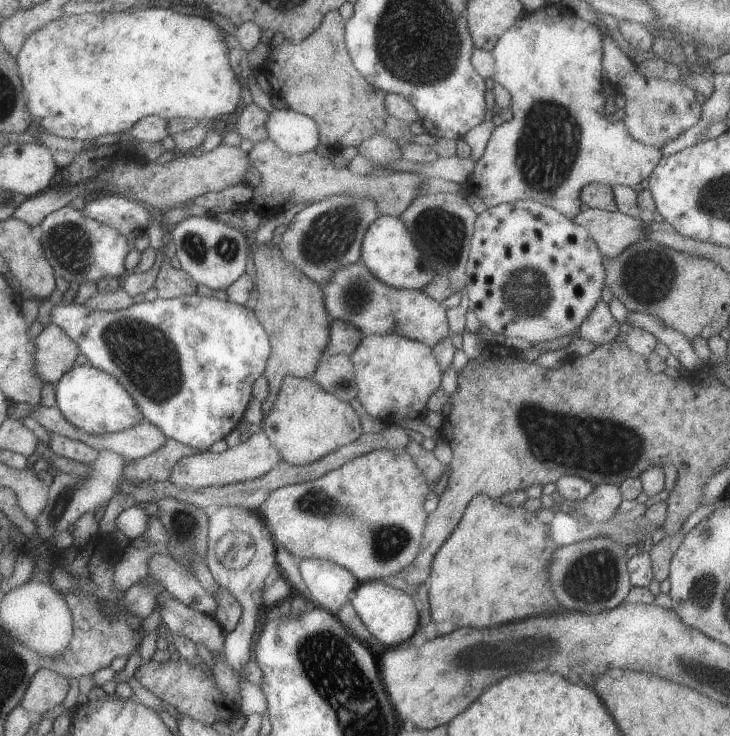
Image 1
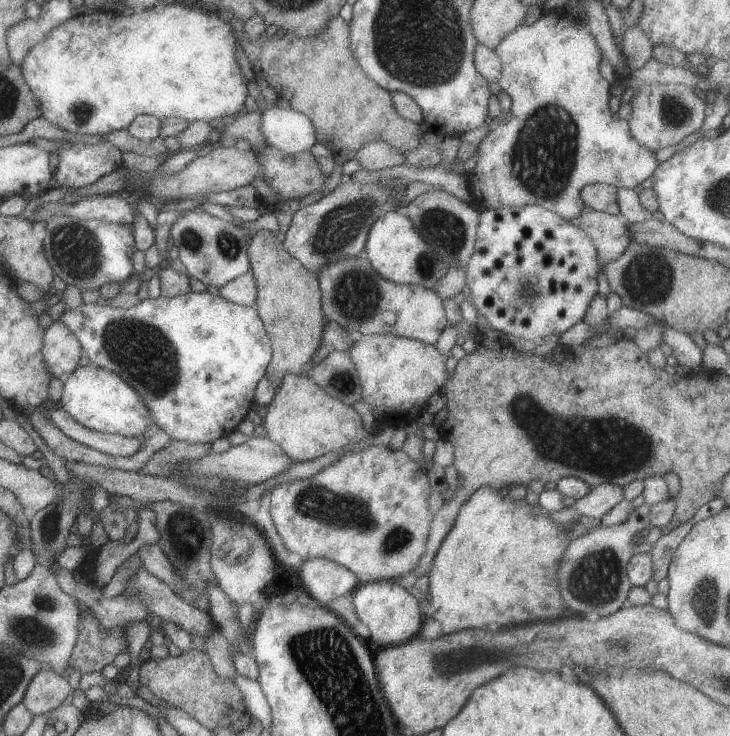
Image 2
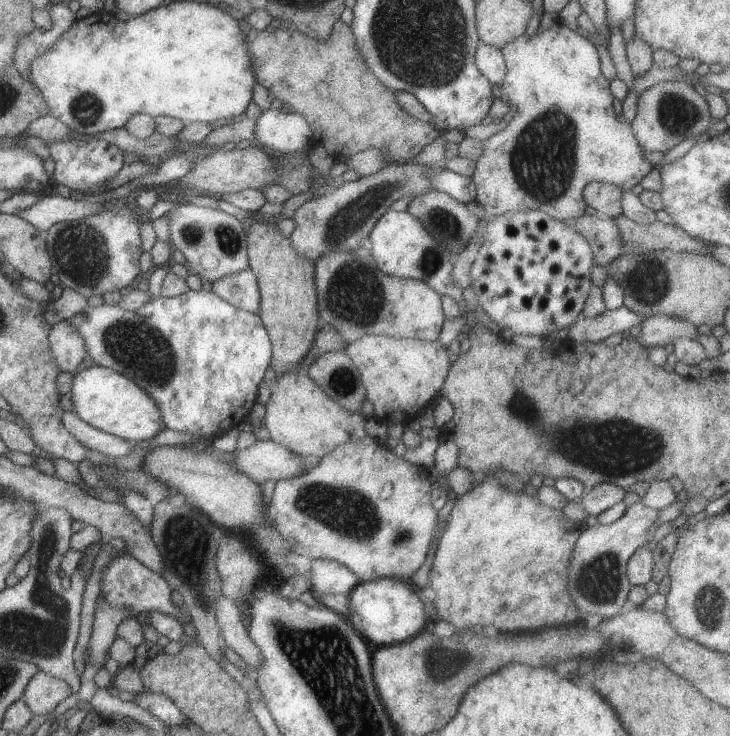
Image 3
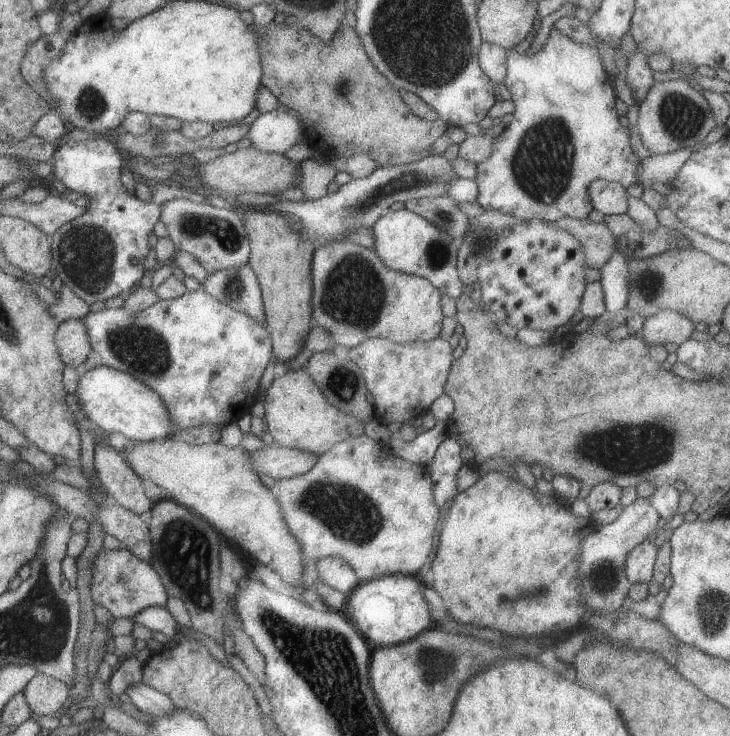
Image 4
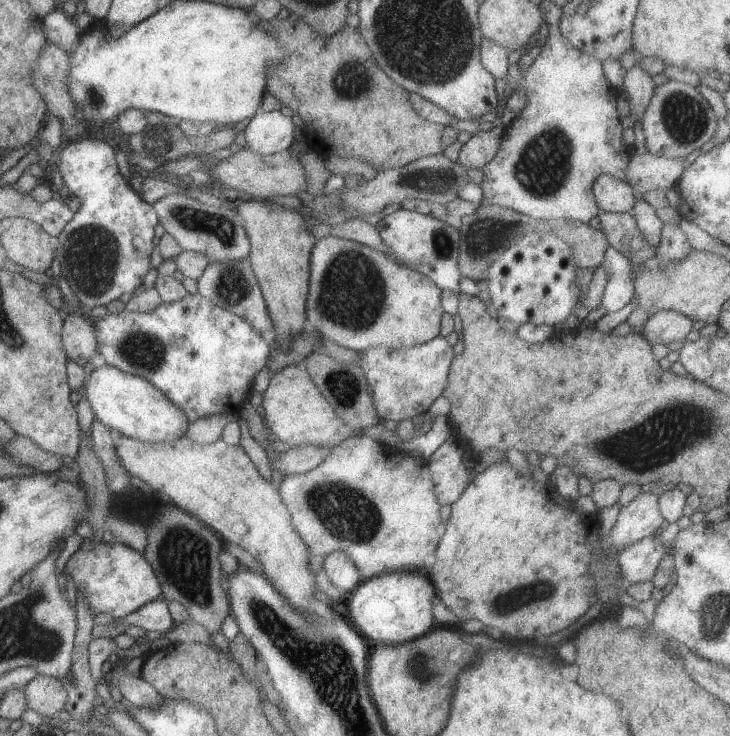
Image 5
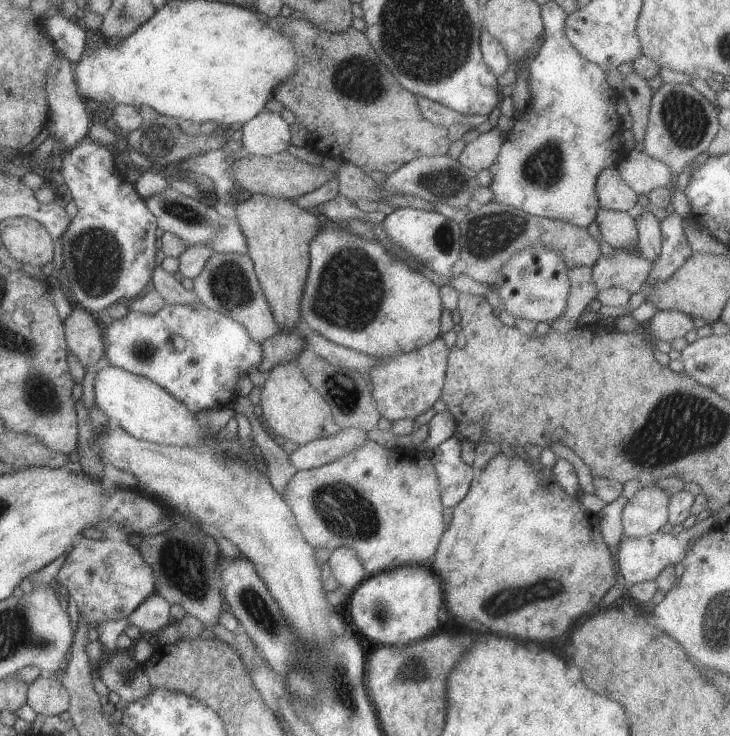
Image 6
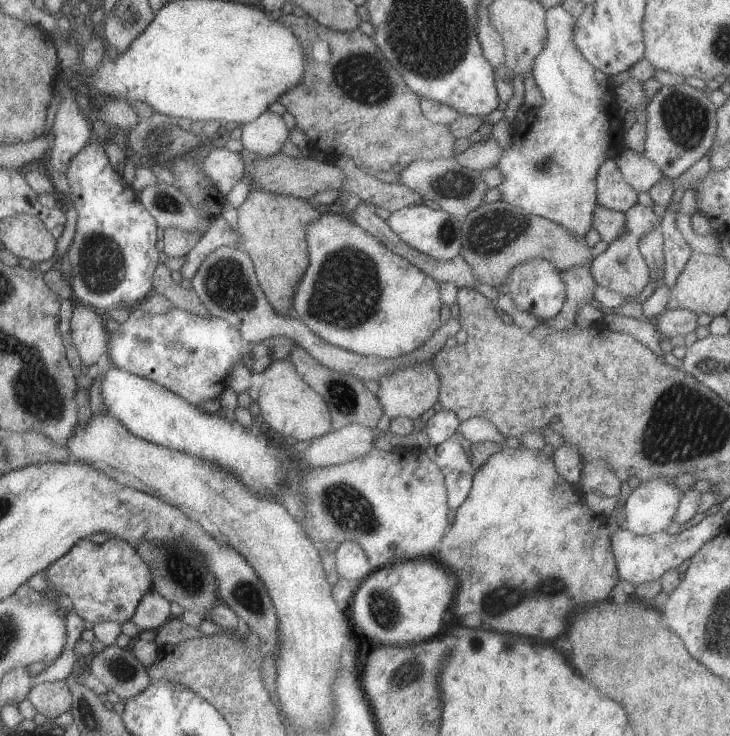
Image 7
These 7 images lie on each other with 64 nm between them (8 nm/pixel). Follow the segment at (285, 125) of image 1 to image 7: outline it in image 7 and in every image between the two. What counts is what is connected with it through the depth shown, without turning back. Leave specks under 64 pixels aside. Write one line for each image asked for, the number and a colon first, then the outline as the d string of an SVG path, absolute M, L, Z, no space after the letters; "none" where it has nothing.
2: M285 104L275 108L267 106L267 110L261 112L261 134L265 136L267 146L279 148L291 156L309 152L309 148L317 142L311 120Z
3: M267 110L255 120L255 140L269 154L295 154L311 144L311 130L301 114L291 110Z
4: M291 112L259 114L247 130L251 146L263 154L285 154L303 140L303 124Z
5: M257 112L243 130L247 148L261 156L273 156L289 150L295 142L295 126L281 112Z
6: M259 112L253 120L243 124L243 138L241 144L249 156L275 156L279 152L285 152L291 144L293 132L291 126L281 118L281 114L275 112Z
7: M263 112L255 120L241 126L241 144L243 150L255 156L275 156L281 152L281 146L291 138L291 130L287 130L283 116L273 112Z

